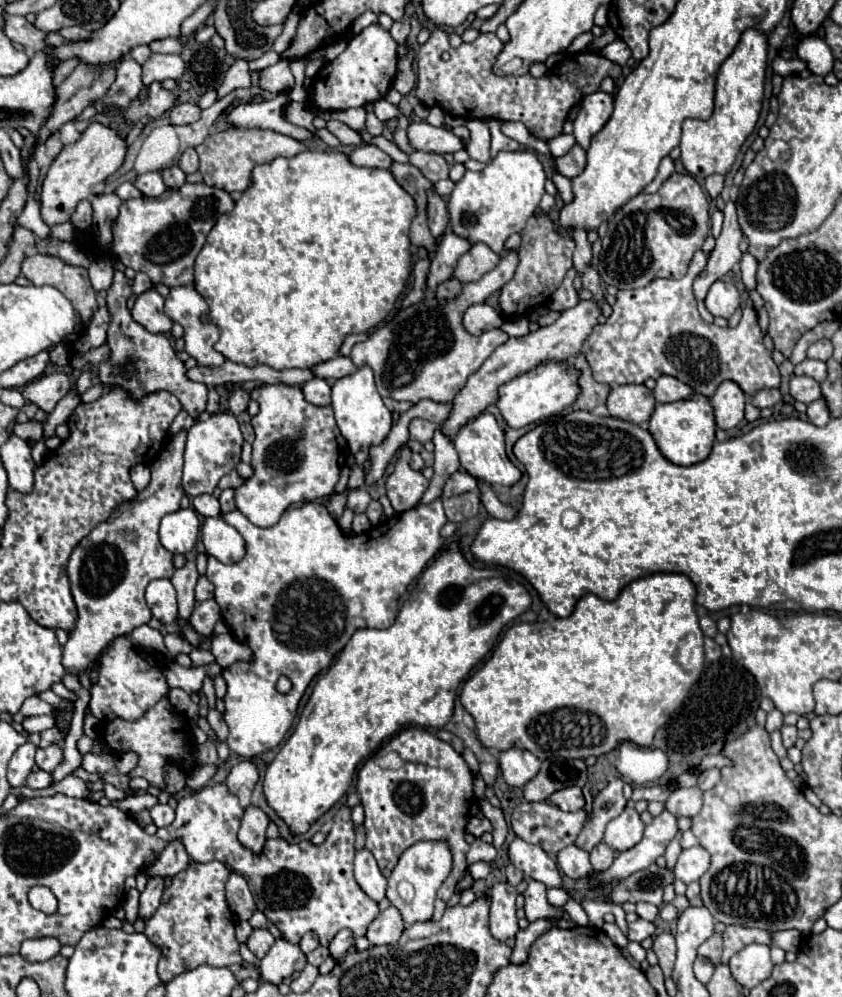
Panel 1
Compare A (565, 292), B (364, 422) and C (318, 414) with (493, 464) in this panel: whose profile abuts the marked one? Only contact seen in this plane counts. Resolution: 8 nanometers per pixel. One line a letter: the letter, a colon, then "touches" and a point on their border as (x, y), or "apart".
A: apart
B: apart
C: apart

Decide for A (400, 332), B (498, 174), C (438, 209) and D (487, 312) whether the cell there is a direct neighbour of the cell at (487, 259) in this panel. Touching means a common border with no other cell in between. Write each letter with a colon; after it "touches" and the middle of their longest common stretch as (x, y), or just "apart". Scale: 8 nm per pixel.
A: touches (484, 273)
B: touches (487, 246)
C: apart
D: apart

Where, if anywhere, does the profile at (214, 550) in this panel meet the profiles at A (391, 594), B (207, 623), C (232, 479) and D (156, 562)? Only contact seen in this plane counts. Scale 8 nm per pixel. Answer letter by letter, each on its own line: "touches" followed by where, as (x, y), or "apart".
A: touches (241, 537)
B: apart
C: apart
D: apart

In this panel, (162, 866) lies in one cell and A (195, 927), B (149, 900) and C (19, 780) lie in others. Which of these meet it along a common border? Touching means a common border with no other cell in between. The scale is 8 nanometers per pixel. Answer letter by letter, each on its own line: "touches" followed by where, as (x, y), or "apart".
A: touches (181, 870)
B: touches (157, 875)
C: apart

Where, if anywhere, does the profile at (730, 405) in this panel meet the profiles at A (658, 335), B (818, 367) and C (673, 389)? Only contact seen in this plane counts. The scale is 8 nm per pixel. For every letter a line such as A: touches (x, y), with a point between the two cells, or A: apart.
A: touches (735, 383)
B: apart
C: apart

